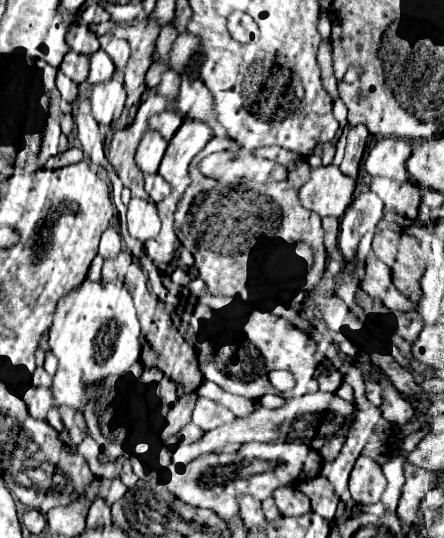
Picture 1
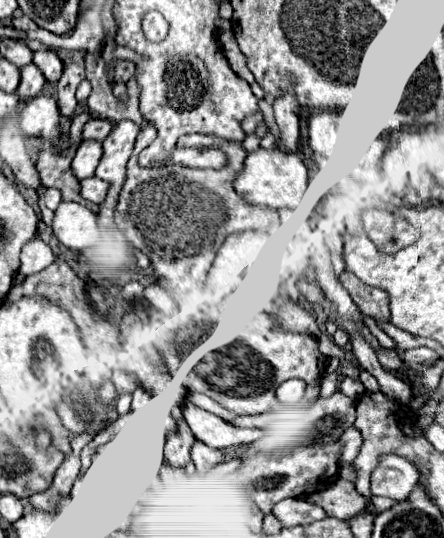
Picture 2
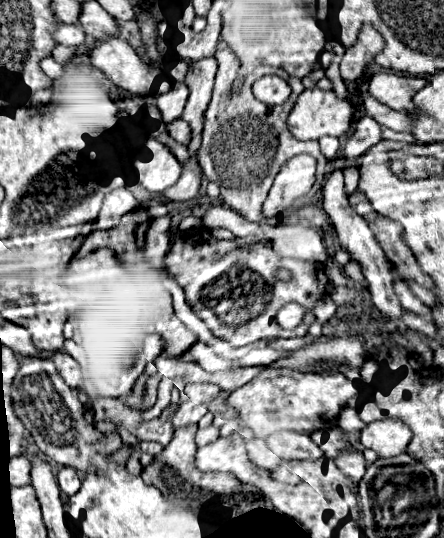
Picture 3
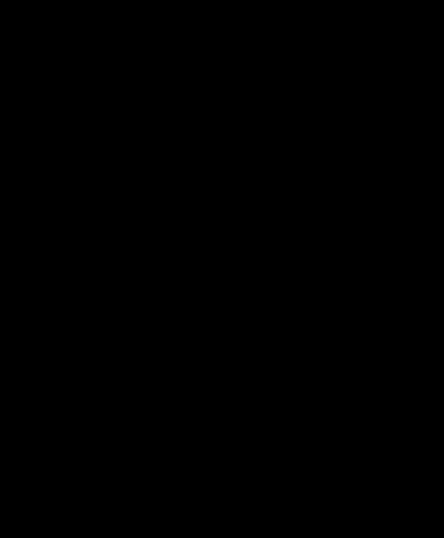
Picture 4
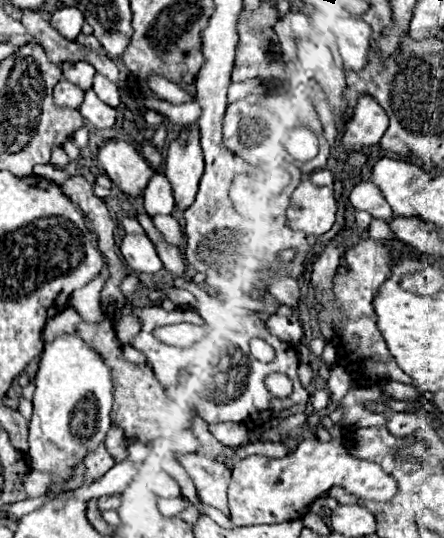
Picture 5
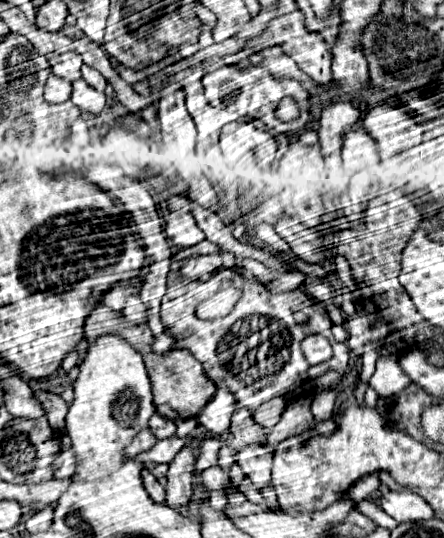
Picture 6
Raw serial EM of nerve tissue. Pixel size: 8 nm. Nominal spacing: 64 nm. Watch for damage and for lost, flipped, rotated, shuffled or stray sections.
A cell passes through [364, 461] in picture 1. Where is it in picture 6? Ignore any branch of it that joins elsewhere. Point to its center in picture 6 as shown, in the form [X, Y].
[403, 506]

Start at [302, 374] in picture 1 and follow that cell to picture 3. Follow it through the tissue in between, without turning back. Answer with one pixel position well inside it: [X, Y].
[234, 286]

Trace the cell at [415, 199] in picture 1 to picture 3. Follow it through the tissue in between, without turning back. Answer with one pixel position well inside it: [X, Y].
[398, 121]

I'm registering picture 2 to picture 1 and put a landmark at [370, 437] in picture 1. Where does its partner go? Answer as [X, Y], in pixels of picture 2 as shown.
[380, 426]

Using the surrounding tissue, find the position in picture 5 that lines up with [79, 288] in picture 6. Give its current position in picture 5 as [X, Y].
[38, 296]

